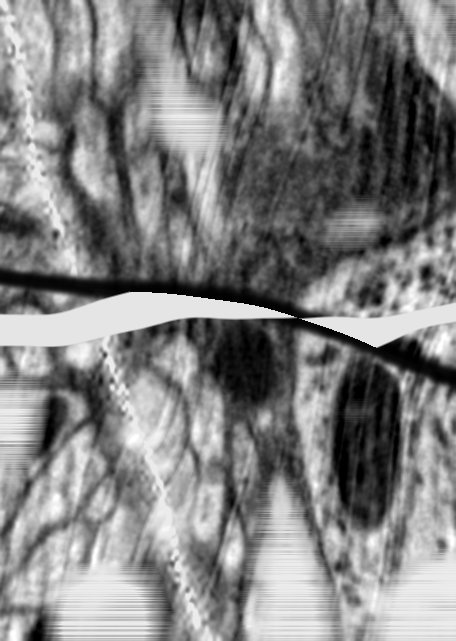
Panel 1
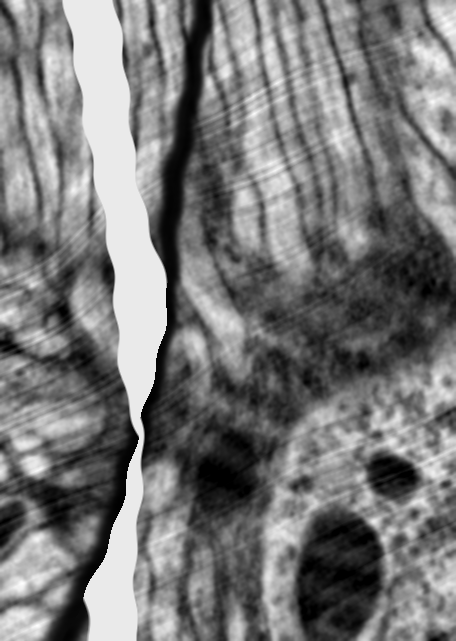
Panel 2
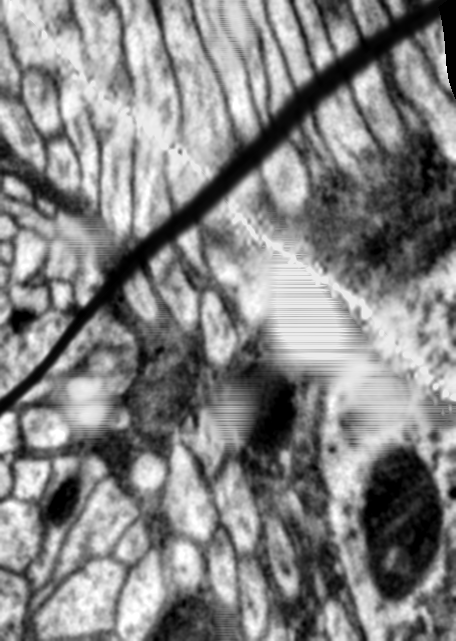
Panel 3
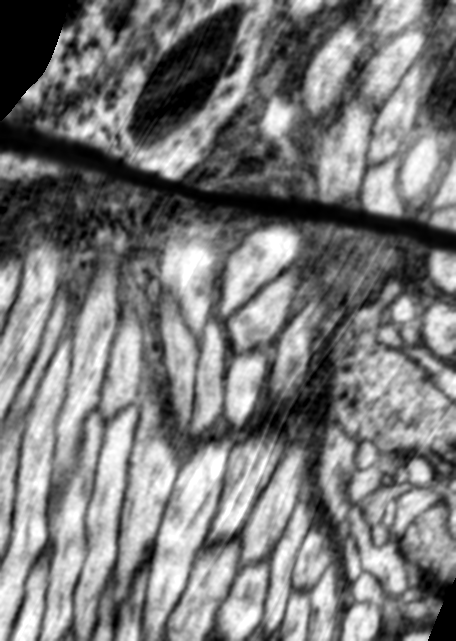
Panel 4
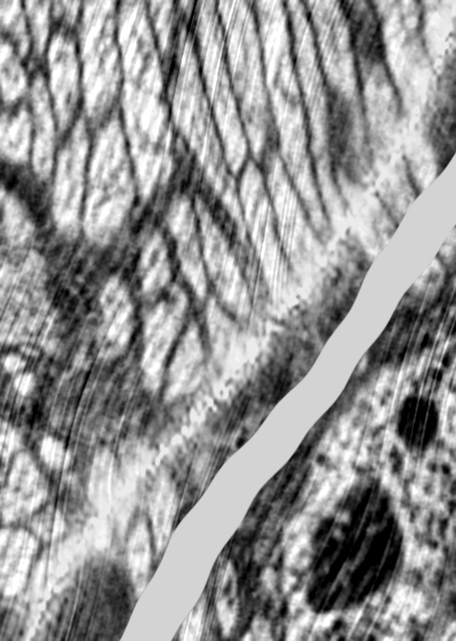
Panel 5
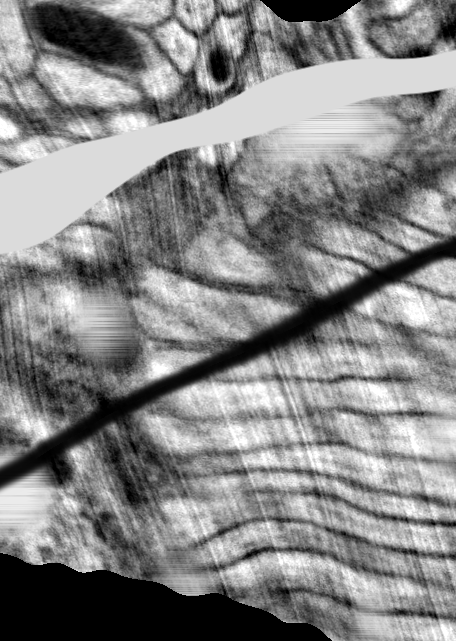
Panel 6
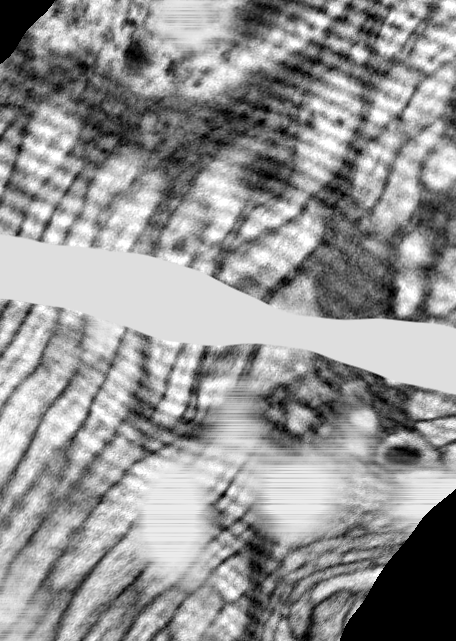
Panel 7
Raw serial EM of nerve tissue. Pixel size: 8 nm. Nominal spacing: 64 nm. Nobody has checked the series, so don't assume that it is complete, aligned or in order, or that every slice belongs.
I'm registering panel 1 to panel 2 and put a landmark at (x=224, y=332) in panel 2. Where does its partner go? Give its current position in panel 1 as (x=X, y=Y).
(x=212, y=234)

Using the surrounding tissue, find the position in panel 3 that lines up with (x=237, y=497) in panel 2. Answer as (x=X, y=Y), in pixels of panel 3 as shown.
(x=278, y=432)

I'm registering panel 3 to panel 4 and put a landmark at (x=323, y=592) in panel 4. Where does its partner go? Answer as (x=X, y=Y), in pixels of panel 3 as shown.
(x=35, y=157)

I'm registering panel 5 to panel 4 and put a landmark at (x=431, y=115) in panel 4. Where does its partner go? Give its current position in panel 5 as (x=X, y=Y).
(x=114, y=565)

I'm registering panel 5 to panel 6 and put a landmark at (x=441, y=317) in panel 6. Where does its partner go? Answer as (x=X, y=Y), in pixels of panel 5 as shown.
(x=144, y=85)

